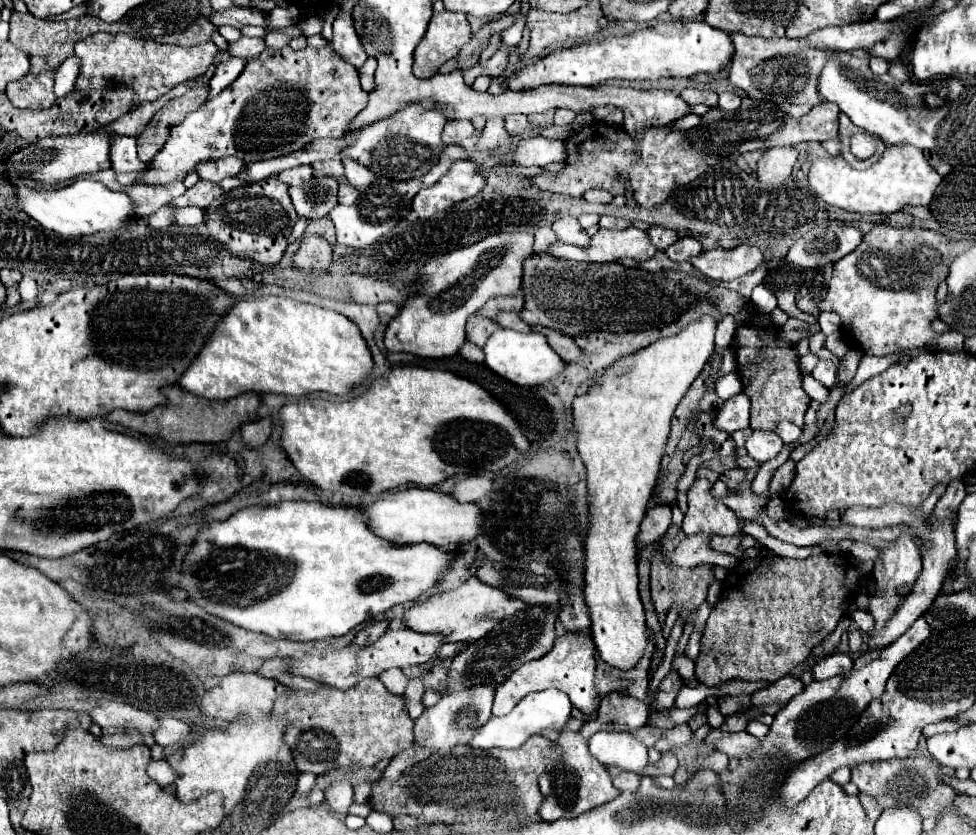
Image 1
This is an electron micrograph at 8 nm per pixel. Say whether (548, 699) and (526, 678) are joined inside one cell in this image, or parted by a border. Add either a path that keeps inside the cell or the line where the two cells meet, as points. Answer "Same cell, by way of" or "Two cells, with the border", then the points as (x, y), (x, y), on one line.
Two cells, with the border (493, 715), (497, 717), (506, 716), (526, 696), (547, 689), (558, 689), (567, 694), (573, 707)

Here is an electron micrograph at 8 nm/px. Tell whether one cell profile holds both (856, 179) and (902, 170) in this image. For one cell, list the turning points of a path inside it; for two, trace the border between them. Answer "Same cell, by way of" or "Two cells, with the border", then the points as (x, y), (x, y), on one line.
Same cell, by way of (879, 175)

